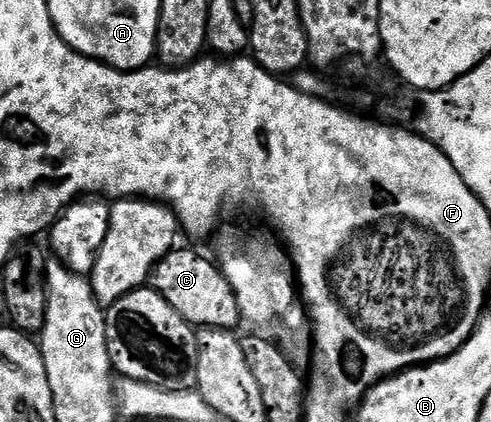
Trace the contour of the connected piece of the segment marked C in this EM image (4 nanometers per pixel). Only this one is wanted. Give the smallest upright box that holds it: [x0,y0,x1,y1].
[151,247,242,329]

